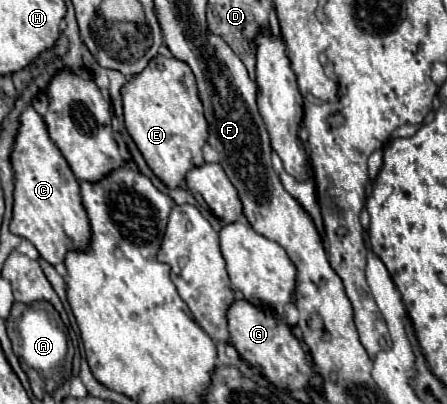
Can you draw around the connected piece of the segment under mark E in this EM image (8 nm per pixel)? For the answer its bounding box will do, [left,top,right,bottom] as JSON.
[120,55,208,187]

